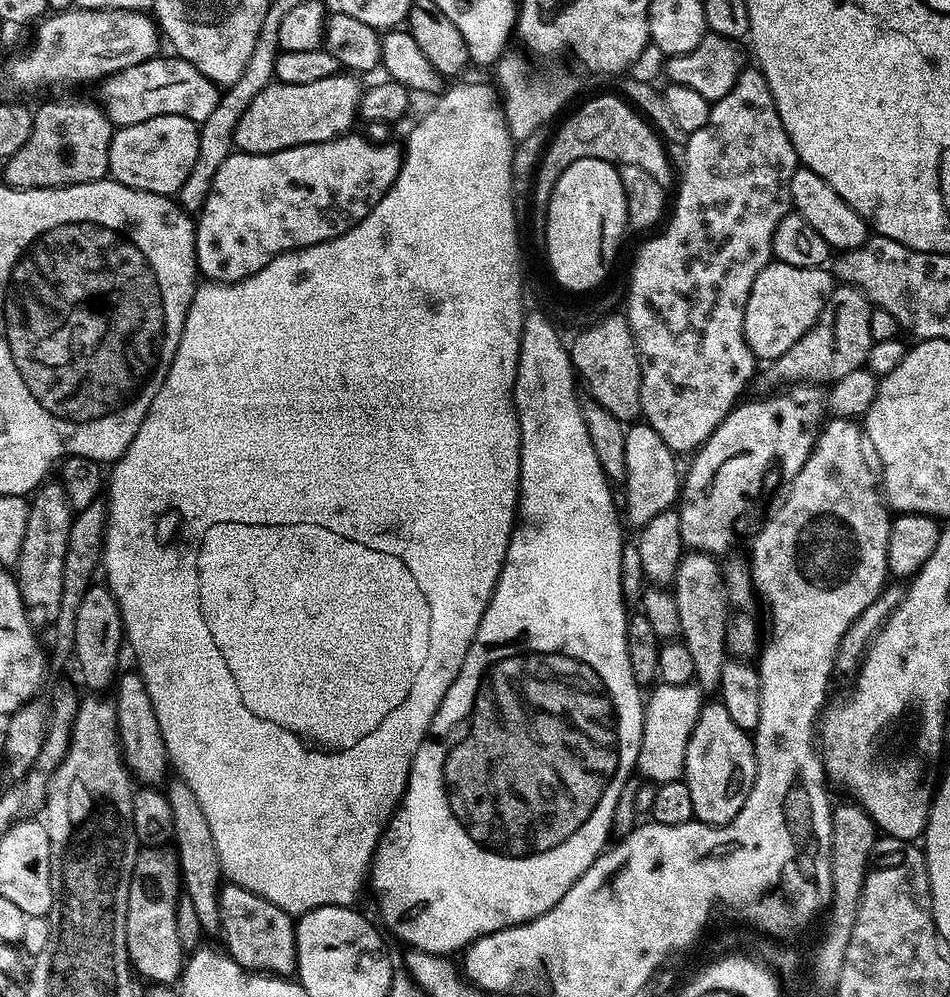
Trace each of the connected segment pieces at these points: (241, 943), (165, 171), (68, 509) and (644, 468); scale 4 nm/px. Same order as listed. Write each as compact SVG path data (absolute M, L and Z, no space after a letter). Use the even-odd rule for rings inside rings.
M228 882L220 889L220 932L224 936L223 947L234 962L241 964L245 970L255 970L261 974L275 974L288 978L296 971L296 930L293 917L283 912L274 902L266 902L258 894L248 892L237 884Z
M159 116L150 118L146 122L117 127L112 133L110 142L108 171L111 179L117 180L122 186L130 186L134 190L175 197L179 193L182 182L190 178L190 170L194 170L194 161L198 158L199 137L199 123L185 116Z
M45 482L31 497L26 518L26 530L21 552L14 565L16 585L24 607L29 613L41 616L47 622L56 619L63 594L63 567L66 565L68 539L74 517L74 509L68 502L63 483Z
M646 422L633 423L626 430L625 446L626 510L624 509L624 516L627 523L629 520L634 528L641 528L656 514L669 509L677 501L680 469L678 470L676 466L675 453Z

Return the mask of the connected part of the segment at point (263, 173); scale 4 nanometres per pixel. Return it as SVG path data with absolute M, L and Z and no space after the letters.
M345 134L317 144L303 144L277 152L250 154L239 150L218 166L212 189L198 213L196 226L196 266L205 281L233 284L265 268L275 256L321 244L346 234L390 190L400 173L401 145L375 144L367 135Z

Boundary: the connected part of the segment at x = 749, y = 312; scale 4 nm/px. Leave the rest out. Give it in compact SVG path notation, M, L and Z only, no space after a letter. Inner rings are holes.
M769 262L754 278L744 311L744 337L757 361L777 360L806 330L813 328L833 287L834 276L827 267L803 268Z

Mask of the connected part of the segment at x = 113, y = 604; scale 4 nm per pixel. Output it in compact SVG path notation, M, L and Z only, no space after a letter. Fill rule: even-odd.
M91 586L85 592L82 602L78 605L77 622L74 631L74 664L80 667L80 676L84 679L84 684L93 693L100 694L103 688L111 689L118 679L116 667L120 664L120 644L125 643L124 620L120 617L120 607L112 592L107 586Z

